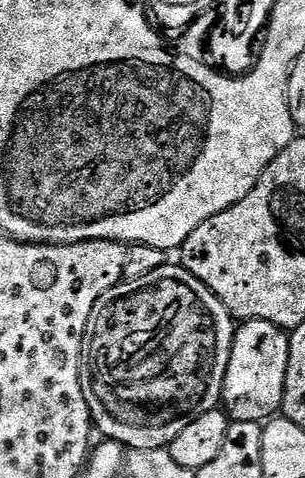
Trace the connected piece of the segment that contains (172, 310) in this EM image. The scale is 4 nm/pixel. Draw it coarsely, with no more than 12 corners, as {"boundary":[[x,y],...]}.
{"boundary":[[183,265],[102,292],[95,429],[167,448],[222,402],[234,319]]}

